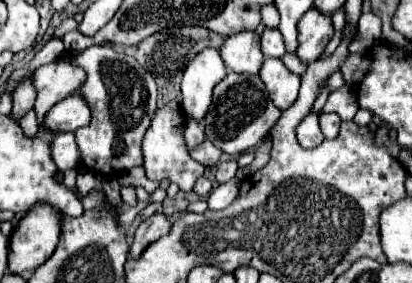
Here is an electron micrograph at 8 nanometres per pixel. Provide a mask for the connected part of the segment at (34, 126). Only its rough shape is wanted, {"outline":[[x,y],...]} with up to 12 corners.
{"outline":[[34,110],[20,118],[20,126],[28,138],[36,136],[38,122]]}

